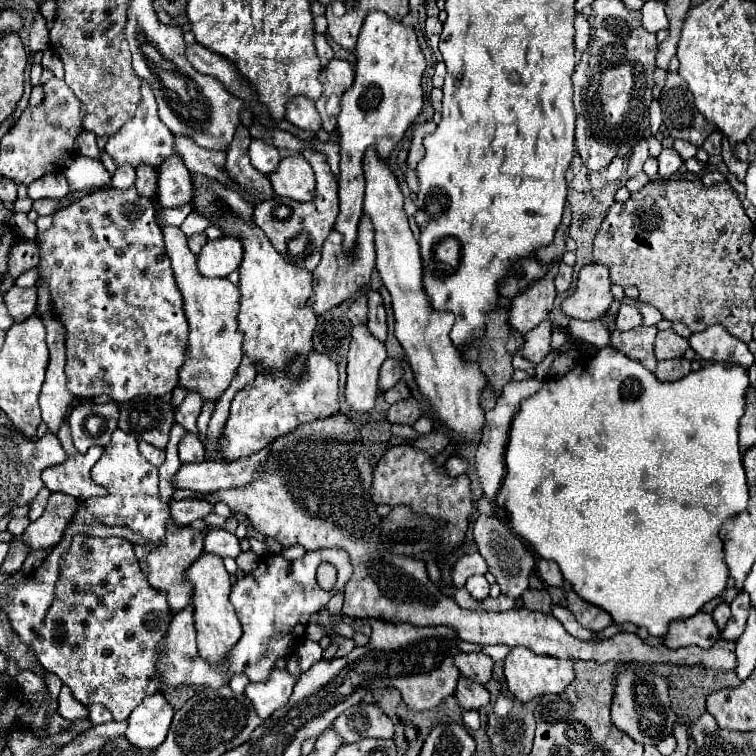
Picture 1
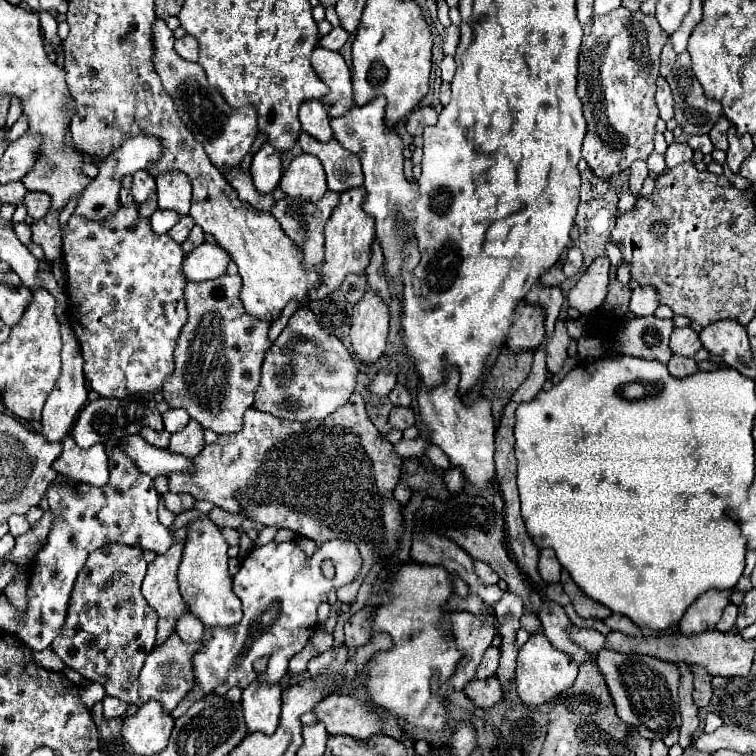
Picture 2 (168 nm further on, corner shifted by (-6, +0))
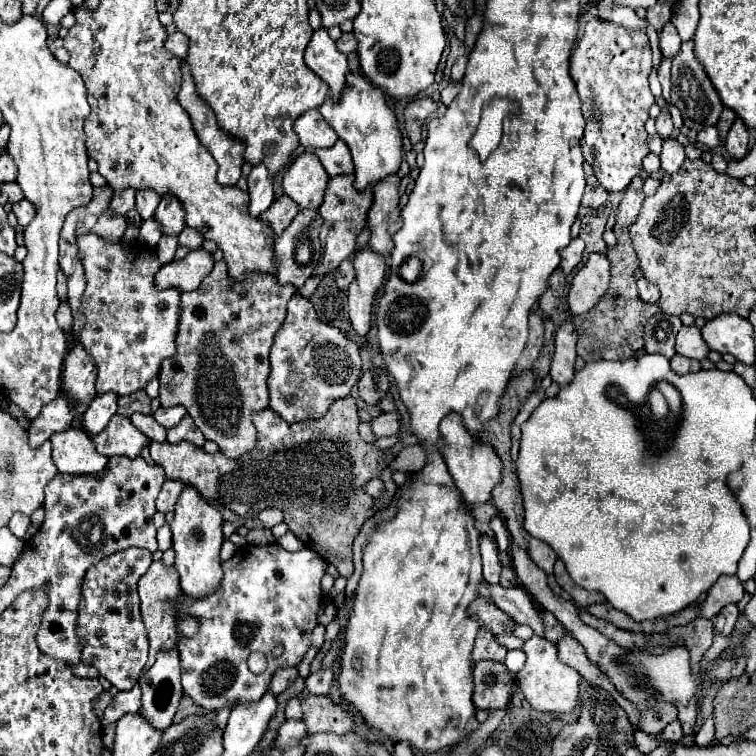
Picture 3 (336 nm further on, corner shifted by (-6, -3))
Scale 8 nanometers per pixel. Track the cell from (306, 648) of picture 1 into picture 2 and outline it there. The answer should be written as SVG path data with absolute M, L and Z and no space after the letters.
M308 644L302 652L298 652L292 660L290 660L290 666L288 666L288 674L290 676L296 676L296 674L302 674L308 666L308 660L314 658L314 648Z

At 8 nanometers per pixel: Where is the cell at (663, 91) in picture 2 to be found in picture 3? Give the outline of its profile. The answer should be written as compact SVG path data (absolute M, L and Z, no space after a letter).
M666 103L664 107L662 107L662 111L660 111L660 115L656 117L656 131L658 131L658 135L662 137L662 139L668 139L670 137L670 133L674 131L674 127L672 127L672 117L670 117L670 105Z

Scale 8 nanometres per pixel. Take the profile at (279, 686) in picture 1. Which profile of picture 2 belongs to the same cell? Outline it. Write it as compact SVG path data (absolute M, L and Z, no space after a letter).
M252 684L242 690L242 710L248 724L248 732L274 734L282 708L282 688L280 684L264 686Z

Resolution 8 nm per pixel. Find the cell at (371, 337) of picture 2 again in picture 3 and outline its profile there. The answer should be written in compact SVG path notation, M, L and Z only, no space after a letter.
M362 249L354 257L356 279L348 287L348 305L350 305L350 323L360 337L366 337L372 327L372 315L376 307L378 291L384 285L386 259L372 253L370 249Z

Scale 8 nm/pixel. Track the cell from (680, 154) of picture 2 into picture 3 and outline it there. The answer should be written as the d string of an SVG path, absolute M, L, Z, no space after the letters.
M666 139L664 141L664 147L662 147L662 153L660 153L662 171L676 173L680 169L680 165L682 165L684 159L686 159L684 147L678 141L674 141L674 139Z

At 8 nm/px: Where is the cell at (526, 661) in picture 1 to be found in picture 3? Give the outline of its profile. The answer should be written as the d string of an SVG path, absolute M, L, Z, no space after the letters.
M530 637L522 651L526 653L526 665L524 669L516 675L518 687L522 689L526 701L532 705L536 711L546 711L546 713L570 713L578 705L578 685L580 685L580 675L576 669L564 665L558 661L558 651L556 645L546 641L544 637Z

